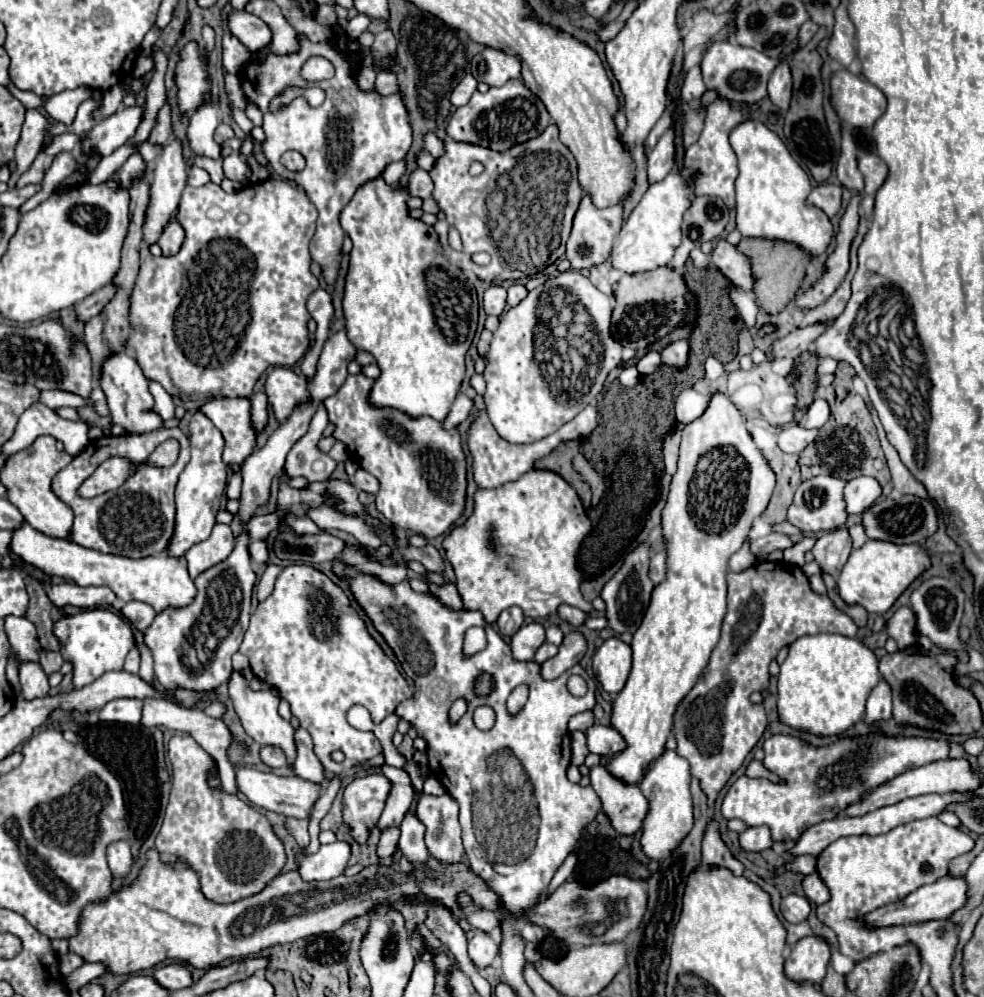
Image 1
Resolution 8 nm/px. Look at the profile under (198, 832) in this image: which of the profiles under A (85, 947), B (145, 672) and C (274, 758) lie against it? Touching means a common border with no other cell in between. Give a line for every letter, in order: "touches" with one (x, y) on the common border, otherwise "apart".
A: touches (200, 881)
B: apart
C: apart

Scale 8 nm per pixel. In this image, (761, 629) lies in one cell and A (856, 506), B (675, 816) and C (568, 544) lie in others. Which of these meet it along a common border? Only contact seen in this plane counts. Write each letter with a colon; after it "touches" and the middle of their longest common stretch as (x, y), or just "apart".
A: apart
B: touches (687, 761)
C: apart

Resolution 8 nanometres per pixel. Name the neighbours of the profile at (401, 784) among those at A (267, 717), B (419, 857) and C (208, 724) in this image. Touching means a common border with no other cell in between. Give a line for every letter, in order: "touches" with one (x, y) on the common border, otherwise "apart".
A: apart
B: touches (404, 817)
C: apart

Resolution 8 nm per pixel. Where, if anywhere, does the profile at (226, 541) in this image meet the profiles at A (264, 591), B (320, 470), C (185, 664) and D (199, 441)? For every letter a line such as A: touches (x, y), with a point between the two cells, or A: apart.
A: apart
B: apart
C: touches (217, 563)
D: touches (200, 541)

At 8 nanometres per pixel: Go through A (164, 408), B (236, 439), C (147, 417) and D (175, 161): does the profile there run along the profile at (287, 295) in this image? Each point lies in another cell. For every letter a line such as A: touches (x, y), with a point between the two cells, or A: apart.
A: touches (163, 388)
B: touches (229, 397)
C: touches (140, 367)
D: touches (180, 195)

